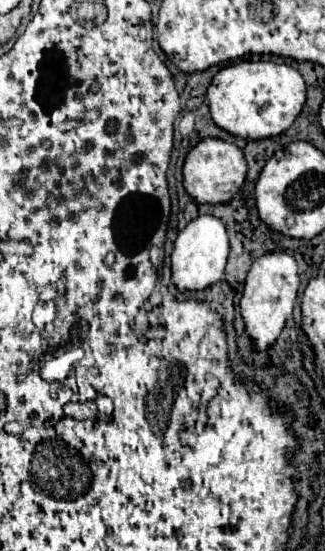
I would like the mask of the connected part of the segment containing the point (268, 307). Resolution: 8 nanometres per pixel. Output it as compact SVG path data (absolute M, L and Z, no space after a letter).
M271 252L257 258L247 274L243 296L239 300L239 312L245 324L245 334L251 338L257 352L265 352L279 338L285 320L291 316L299 290L299 270L291 252Z

